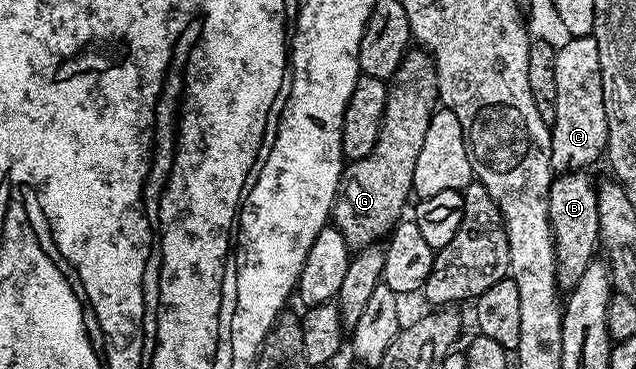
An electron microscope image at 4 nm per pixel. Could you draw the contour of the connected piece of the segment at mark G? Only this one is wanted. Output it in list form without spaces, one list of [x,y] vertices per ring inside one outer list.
[[[423,50],[405,52],[398,70],[392,75],[391,80],[387,81],[387,85],[386,110],[382,114],[378,142],[374,150],[366,154],[366,158],[351,161],[345,167],[344,175],[340,177],[340,193],[336,196],[330,217],[331,223],[343,234],[346,242],[356,250],[383,241],[405,215],[404,203],[407,202],[408,196],[413,195],[414,162],[418,162],[418,150],[422,150],[422,138],[426,138],[430,118],[435,114],[440,98],[436,62]]]

